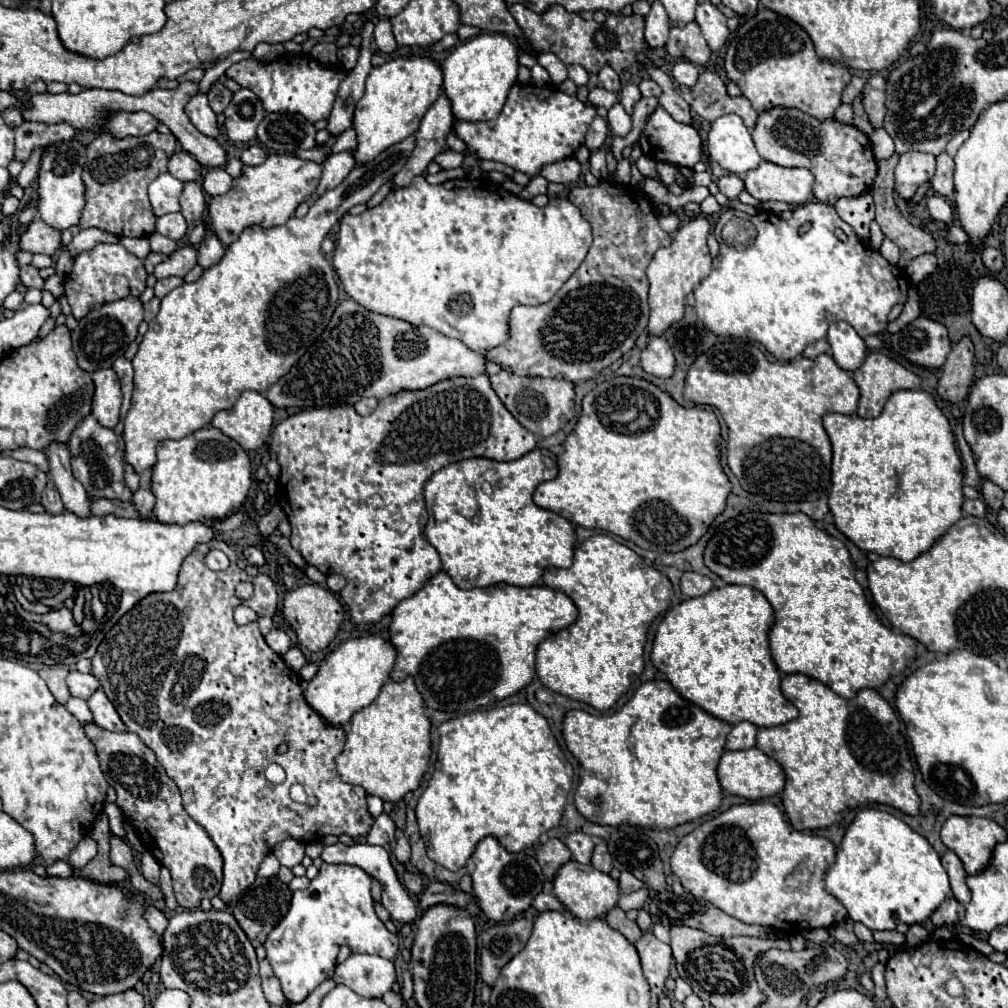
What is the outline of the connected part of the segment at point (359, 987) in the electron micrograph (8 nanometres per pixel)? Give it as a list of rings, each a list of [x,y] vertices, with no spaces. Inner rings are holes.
[[[351,954],[343,964],[335,966],[333,978],[363,998],[383,998],[397,980],[393,964],[371,954]]]

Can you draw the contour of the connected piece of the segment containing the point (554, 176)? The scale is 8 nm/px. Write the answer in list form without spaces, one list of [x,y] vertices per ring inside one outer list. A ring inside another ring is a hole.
[[[569,156],[565,160],[559,160],[559,162],[553,162],[553,164],[547,164],[541,168],[541,176],[547,182],[571,184],[579,178],[579,174],[581,174],[581,164],[577,162],[575,156]]]

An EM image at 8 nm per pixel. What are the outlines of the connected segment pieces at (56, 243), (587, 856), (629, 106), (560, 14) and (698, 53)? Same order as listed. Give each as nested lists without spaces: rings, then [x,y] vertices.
[[[35,218],[31,226],[27,226],[27,230],[19,236],[19,248],[31,254],[55,256],[59,246],[61,246],[61,234],[39,218]]]
[[[573,832],[565,838],[565,846],[571,850],[573,858],[581,864],[589,864],[591,862],[591,852],[593,852],[593,840],[583,834],[583,832]]]
[[[627,84],[627,86],[623,86],[621,88],[621,104],[623,104],[623,108],[631,114],[631,110],[633,110],[633,106],[635,106],[635,102],[641,98],[641,92],[639,92],[639,88],[635,86],[635,84]]]
[[[513,4],[509,6],[515,22],[525,34],[525,40],[529,42],[531,50],[535,52],[553,52],[561,58],[563,64],[581,64],[587,72],[597,74],[605,64],[609,64],[615,72],[621,72],[629,68],[637,54],[645,52],[647,40],[643,36],[645,30],[645,20],[643,16],[631,14],[607,14],[603,24],[597,24],[595,20],[583,20],[577,14],[567,12],[563,6],[551,6],[543,16],[537,16],[523,4]]]
[[[689,22],[687,26],[681,26],[681,28],[671,26],[665,48],[673,58],[685,58],[693,64],[707,64],[711,56],[711,48],[705,42],[697,22]]]

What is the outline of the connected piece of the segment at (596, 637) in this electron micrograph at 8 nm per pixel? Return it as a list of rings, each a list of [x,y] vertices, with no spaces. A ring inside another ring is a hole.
[[[595,534],[575,548],[573,564],[569,570],[549,566],[543,570],[543,584],[567,594],[579,610],[573,624],[559,630],[551,638],[545,638],[537,648],[535,672],[539,680],[553,692],[567,698],[585,702],[597,710],[609,710],[631,686],[633,678],[643,672],[643,646],[649,624],[657,614],[665,612],[673,598],[671,582],[655,568],[643,562],[631,548],[615,542],[605,534]]]

